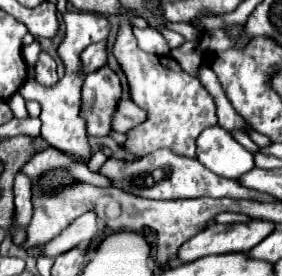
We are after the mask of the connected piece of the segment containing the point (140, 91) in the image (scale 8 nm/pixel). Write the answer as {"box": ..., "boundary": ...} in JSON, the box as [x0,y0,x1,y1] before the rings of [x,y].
{"box":[112,23,218,159],"boundary":[[[120,23],[112,55],[116,57],[120,69],[128,79],[130,99],[146,111],[146,121],[130,129],[126,133],[126,141],[120,147],[132,153],[134,157],[150,155],[156,149],[170,149],[178,155],[194,159],[198,135],[206,127],[216,125],[218,121],[216,103],[212,101],[212,95],[196,77],[188,75],[170,55],[150,55],[142,51],[132,33],[132,25],[128,23]]]}

